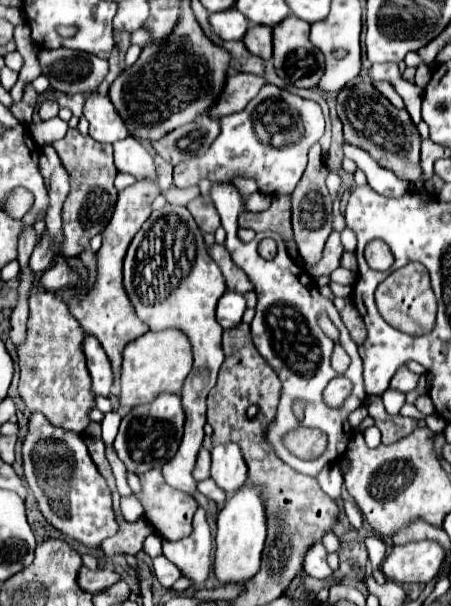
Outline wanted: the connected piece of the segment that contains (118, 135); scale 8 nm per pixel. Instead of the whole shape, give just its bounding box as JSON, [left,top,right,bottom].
[83,95,127,143]

